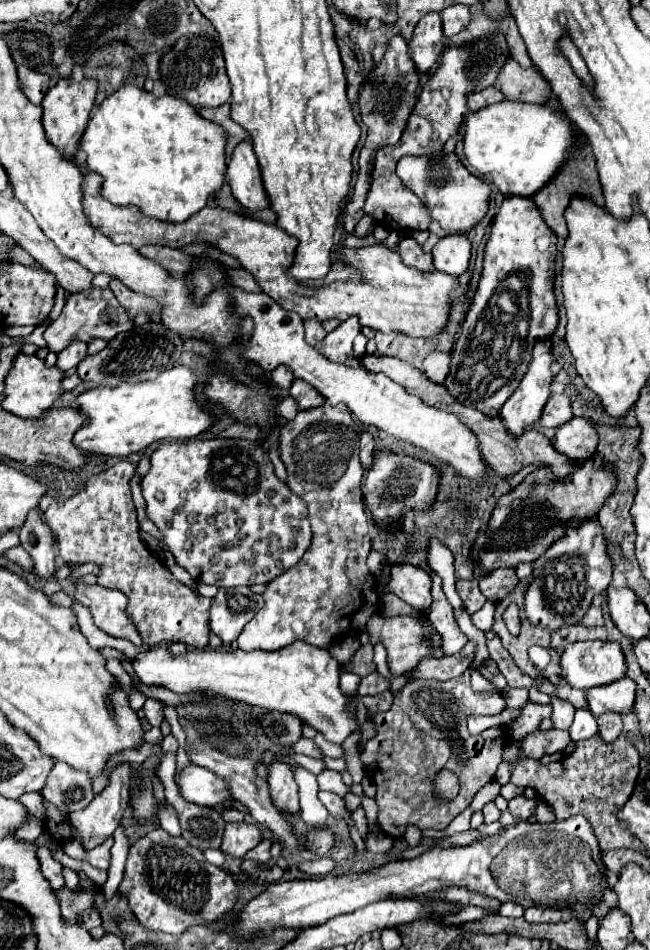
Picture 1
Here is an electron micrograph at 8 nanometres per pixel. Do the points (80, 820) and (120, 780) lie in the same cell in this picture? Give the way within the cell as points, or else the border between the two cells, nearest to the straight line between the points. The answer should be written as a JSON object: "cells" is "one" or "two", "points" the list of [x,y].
{"cells":"one","points":[[103,801]]}

